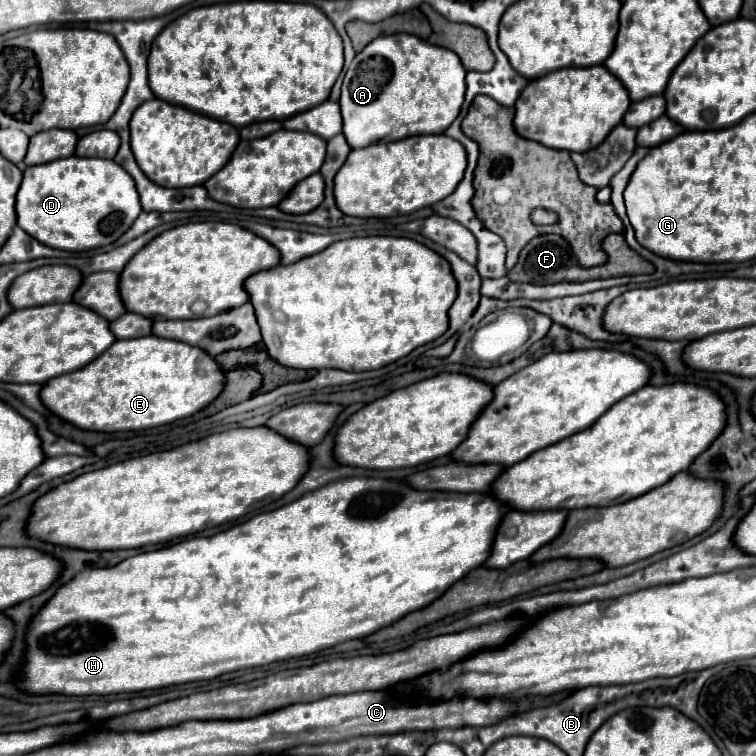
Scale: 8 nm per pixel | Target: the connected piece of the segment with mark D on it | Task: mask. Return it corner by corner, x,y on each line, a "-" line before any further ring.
72,155
44,165
26,167
16,197
16,213
18,227
22,227
28,235
36,237
36,241
64,251
88,251
110,245
120,235
124,235
142,213
142,205
132,177
128,177
128,173
120,169
120,165
116,165
112,159
84,159

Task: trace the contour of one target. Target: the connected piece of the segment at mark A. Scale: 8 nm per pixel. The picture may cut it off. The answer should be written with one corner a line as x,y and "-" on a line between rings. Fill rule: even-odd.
382,35
350,63
340,95
344,137
352,149
414,135
444,133
458,117
466,93
466,69
450,49
408,35

